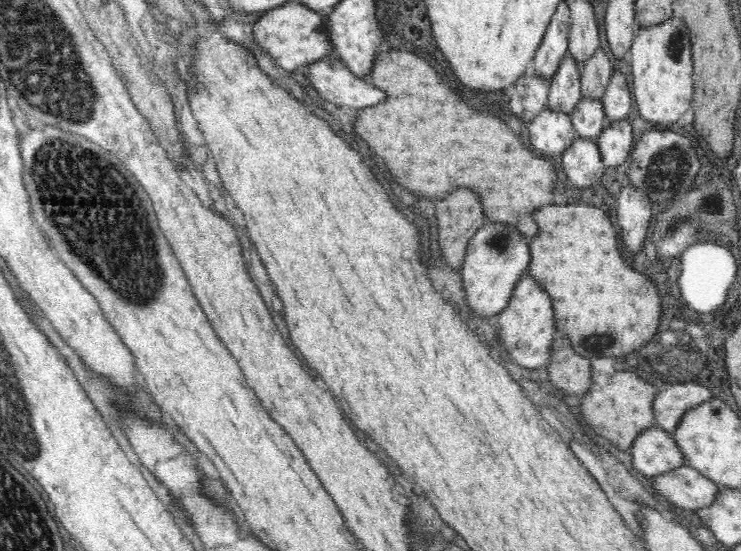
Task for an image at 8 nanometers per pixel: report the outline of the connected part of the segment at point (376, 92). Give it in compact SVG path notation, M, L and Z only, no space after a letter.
M337 55L318 60L310 66L312 86L336 106L368 108L385 100L385 92L348 70Z

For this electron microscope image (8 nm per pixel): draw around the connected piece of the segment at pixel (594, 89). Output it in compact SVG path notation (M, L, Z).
M602 46L596 48L596 52L580 67L583 96L601 99L613 74L612 62L606 50Z

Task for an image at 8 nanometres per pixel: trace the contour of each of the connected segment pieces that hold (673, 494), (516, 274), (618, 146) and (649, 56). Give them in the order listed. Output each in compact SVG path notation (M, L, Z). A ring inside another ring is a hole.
M685 464L682 468L670 469L656 478L656 490L676 507L686 510L710 506L721 492L722 486Z
M486 222L471 240L465 249L464 280L468 286L470 304L476 306L474 310L482 314L482 320L488 320L497 312L504 312L517 281L525 275L528 268L529 256L527 236L520 233L518 227L510 223Z
M629 117L618 122L609 122L599 134L597 142L605 167L622 165L633 152L634 132Z
M672 16L654 27L637 27L630 52L636 76L634 96L640 114L658 124L680 122L692 104L694 91L692 44L686 22L682 17Z

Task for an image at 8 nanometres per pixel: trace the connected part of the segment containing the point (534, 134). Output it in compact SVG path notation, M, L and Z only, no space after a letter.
M548 106L528 122L525 130L529 131L529 140L540 154L560 157L571 147L577 135L569 114L549 110Z

